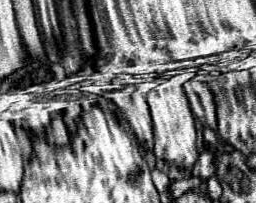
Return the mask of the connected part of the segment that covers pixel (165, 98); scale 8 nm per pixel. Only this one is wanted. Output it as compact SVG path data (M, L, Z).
M196 68L178 70L172 78L164 80L162 84L158 84L154 90L148 92L148 106L154 124L154 156L178 168L190 168L198 160L196 120L184 92L184 82L192 80L194 76L196 76Z

